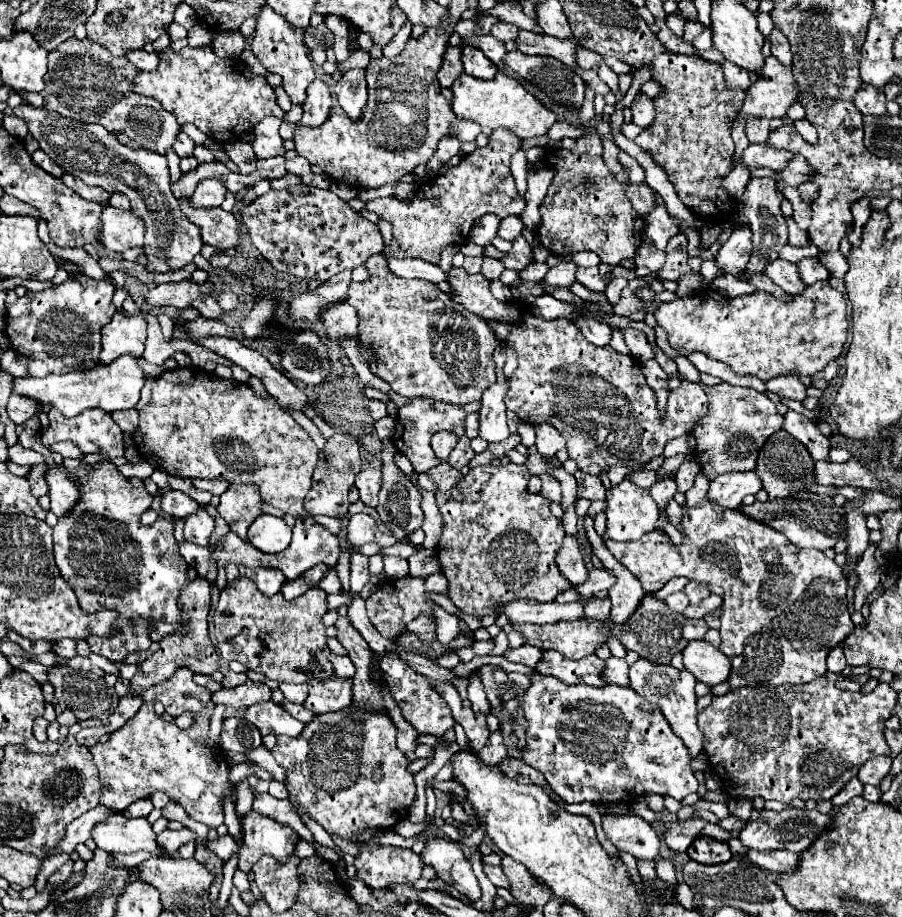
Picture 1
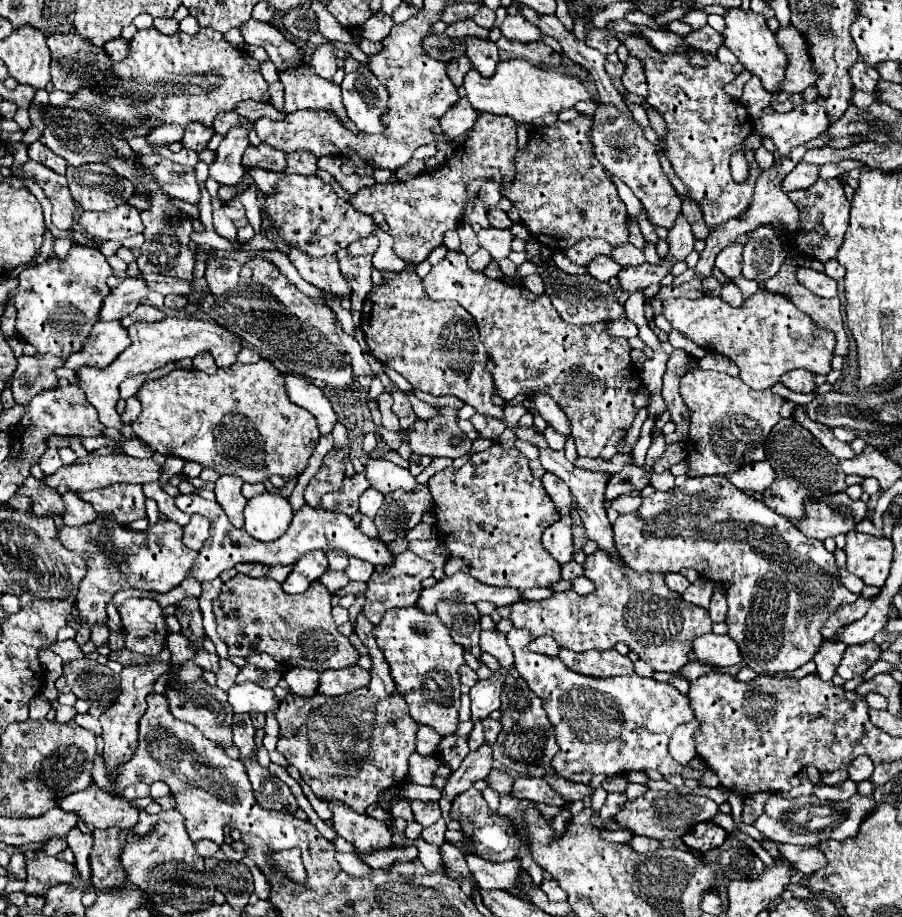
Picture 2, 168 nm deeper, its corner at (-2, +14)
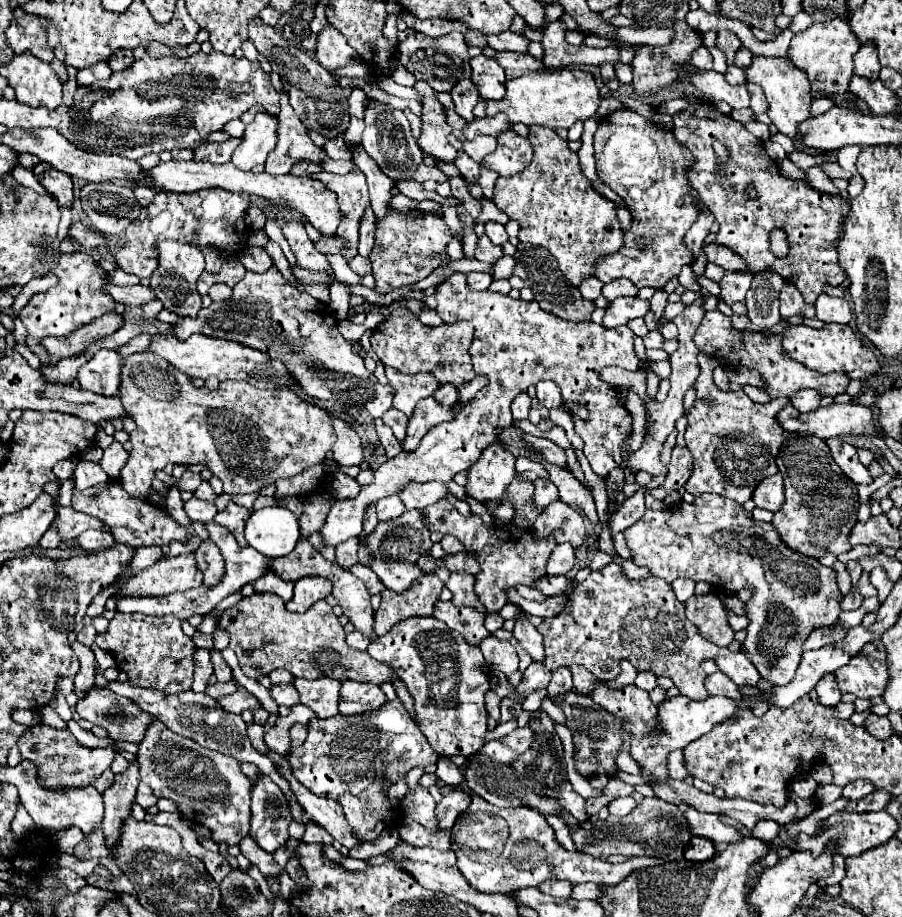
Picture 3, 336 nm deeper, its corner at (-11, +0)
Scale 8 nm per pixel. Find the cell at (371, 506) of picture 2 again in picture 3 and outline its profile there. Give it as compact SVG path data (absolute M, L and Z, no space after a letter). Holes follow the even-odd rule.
M397 496L391 498L383 498L377 502L377 518L379 520L393 520L399 518L399 514L403 514L405 506Z

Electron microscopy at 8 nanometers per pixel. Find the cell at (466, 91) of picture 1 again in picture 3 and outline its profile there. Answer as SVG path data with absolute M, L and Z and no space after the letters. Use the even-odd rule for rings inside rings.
M581 68L559 70L559 72L543 72L543 74L527 74L509 80L509 88L505 98L487 100L487 116L495 116L499 112L509 116L511 124L539 124L545 128L571 128L577 120L589 120L597 114L601 96L593 76Z

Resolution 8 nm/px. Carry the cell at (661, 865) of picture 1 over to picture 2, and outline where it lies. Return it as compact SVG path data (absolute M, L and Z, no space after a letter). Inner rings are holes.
M632 836L632 840L628 842L628 846L632 850L636 850L636 852L654 852L654 850L660 848L660 842L644 838L644 836Z

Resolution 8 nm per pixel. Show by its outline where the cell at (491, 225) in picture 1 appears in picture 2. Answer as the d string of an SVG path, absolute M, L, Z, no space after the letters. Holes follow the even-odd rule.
M486 180L486 184L482 186L482 192L478 194L480 198L482 198L482 202L486 204L486 208L494 208L496 206L496 202L500 202L500 188L498 188L498 184L494 184L494 182L488 182Z

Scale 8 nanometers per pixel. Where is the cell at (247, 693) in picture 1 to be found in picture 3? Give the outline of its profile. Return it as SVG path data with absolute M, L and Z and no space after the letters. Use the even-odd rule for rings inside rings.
M279 684L271 688L271 696L277 704L285 704L285 706L293 706L299 702L299 694L295 690L293 684Z

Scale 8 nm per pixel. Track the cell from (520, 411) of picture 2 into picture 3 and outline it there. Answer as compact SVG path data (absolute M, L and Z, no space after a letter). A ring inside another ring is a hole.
M521 394L521 398L517 398L511 406L513 412L513 420L525 420L529 416L529 406L527 406L527 394Z

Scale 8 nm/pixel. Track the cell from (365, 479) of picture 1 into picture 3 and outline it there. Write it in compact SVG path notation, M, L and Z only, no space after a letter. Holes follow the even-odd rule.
M413 482L411 486L405 486L403 490L397 492L397 496L401 498L401 502L405 504L407 510L411 508L427 508L429 504L445 498L447 494L447 486L443 482Z

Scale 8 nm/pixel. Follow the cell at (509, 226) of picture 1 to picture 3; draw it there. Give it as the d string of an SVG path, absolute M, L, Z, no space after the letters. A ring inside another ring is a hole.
M485 222L485 234L489 236L489 240L493 244L499 244L499 246L503 246L509 240L509 234L507 234L505 226L497 224L497 222Z

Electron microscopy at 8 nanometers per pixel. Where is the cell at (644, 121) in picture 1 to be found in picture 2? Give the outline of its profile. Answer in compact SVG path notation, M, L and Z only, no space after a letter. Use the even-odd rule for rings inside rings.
M630 56L624 62L624 74L620 80L628 92L638 94L638 96L646 96L646 76L642 70L642 62L638 58Z

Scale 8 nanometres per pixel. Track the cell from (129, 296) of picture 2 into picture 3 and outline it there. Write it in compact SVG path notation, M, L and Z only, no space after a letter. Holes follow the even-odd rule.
M115 310L103 314L101 318L97 318L95 322L89 322L87 326L81 326L81 330L77 330L75 334L71 334L71 338L67 338L67 342L59 342L59 338L45 338L43 346L47 346L47 350L51 350L51 358L55 356L57 362L61 358L73 356L77 352L81 352L85 346L113 334L115 330L119 330L123 326L123 316L117 314Z

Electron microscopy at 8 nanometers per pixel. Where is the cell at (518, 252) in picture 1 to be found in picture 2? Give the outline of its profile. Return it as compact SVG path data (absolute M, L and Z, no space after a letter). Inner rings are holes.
M482 228L478 232L478 246L488 250L488 254L498 260L498 258L506 258L512 248L510 248L510 242L512 242L512 234L510 230L498 230L498 228Z

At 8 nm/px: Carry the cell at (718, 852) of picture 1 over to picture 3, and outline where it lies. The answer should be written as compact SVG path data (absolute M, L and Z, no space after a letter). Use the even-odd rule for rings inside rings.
M701 836L691 838L689 846L685 848L685 858L693 862L705 862L705 860L711 860L713 856L715 856L715 844Z

